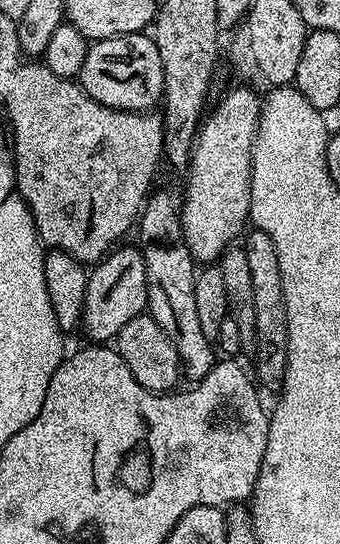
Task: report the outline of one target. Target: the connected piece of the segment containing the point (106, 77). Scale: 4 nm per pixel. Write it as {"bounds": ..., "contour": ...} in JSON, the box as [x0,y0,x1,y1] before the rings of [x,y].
{"bounds":[77,34,164,112],"contour":[[[149,34],[121,35],[90,43],[86,63],[80,69],[77,82],[100,105],[117,111],[149,112],[163,102],[164,65],[160,61],[160,49],[156,49]]]}

